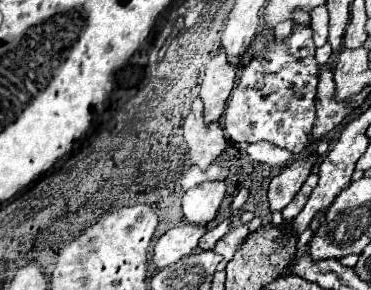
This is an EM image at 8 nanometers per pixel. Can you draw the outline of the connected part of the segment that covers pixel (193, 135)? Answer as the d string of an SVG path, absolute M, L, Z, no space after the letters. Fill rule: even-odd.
M196 99L184 121L184 139L190 147L192 163L206 169L226 147L226 139L220 123L206 125L202 101Z

